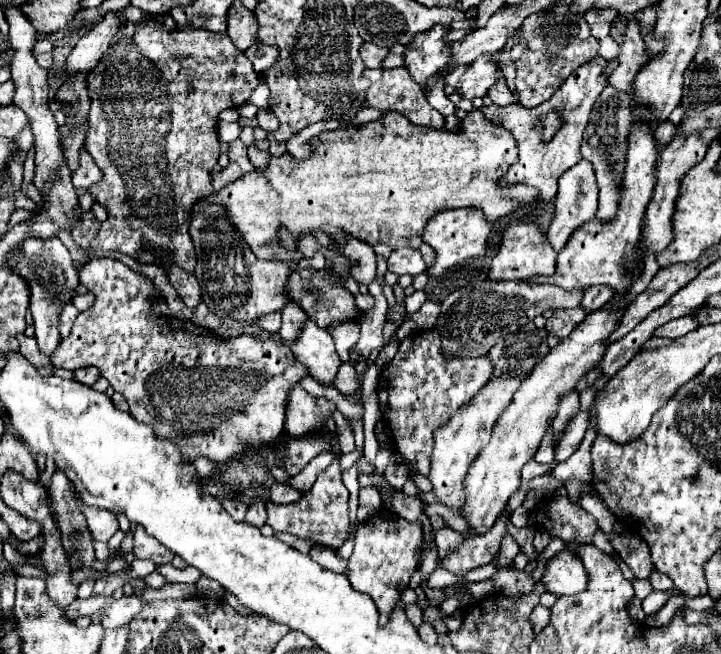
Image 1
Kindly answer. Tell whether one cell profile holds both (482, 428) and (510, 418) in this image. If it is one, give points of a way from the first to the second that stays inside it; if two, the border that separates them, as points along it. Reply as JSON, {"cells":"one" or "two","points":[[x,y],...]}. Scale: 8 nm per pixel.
{"cells":"two","points":[[478,456],[481,449],[484,449],[485,445],[489,444],[492,430],[499,420],[500,414],[510,405],[516,392]]}

